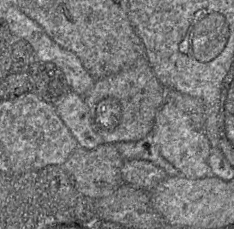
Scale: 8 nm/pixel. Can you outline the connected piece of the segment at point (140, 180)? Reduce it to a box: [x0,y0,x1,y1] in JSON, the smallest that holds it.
[123,160,168,191]

